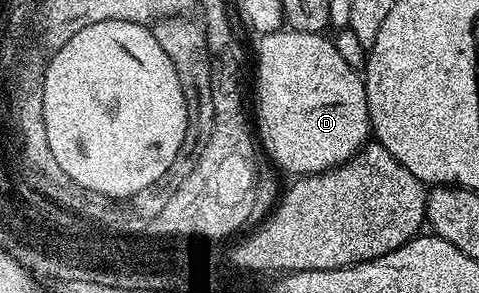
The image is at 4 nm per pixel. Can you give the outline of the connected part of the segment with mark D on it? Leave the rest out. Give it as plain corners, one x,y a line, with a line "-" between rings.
278,31
264,34
258,41
261,42
257,45
257,121
255,117
255,134
265,156
278,170
286,169
287,172
293,173
292,175
322,173
349,161
371,137
364,76
358,70
353,69
349,63
344,62
339,56
339,51
333,46
332,40
320,33

